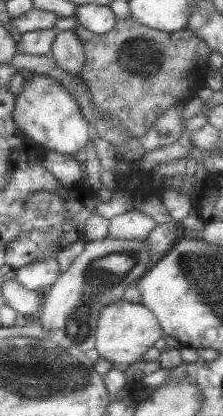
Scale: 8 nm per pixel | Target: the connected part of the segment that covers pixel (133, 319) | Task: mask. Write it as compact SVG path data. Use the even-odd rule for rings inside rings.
M125 299L113 301L99 311L96 328L92 334L95 337L94 348L99 357L124 367L139 361L141 355L163 335L155 316L147 307Z

